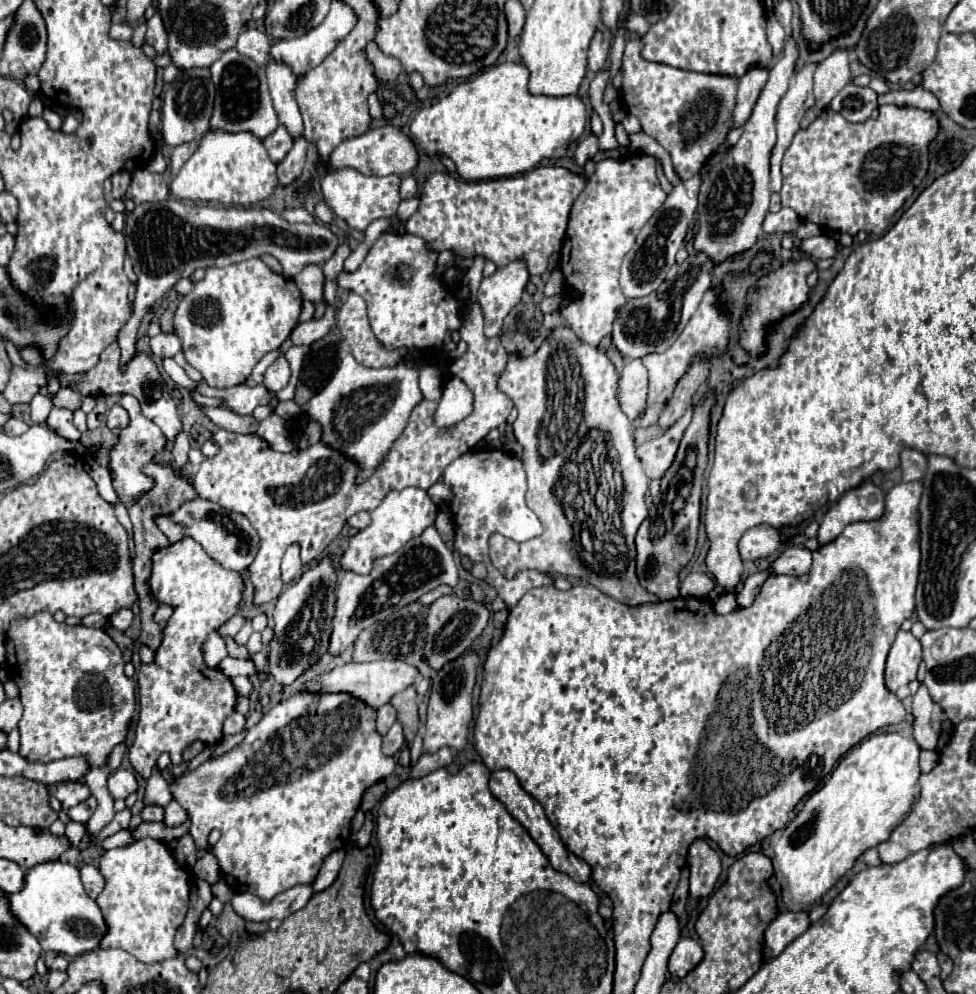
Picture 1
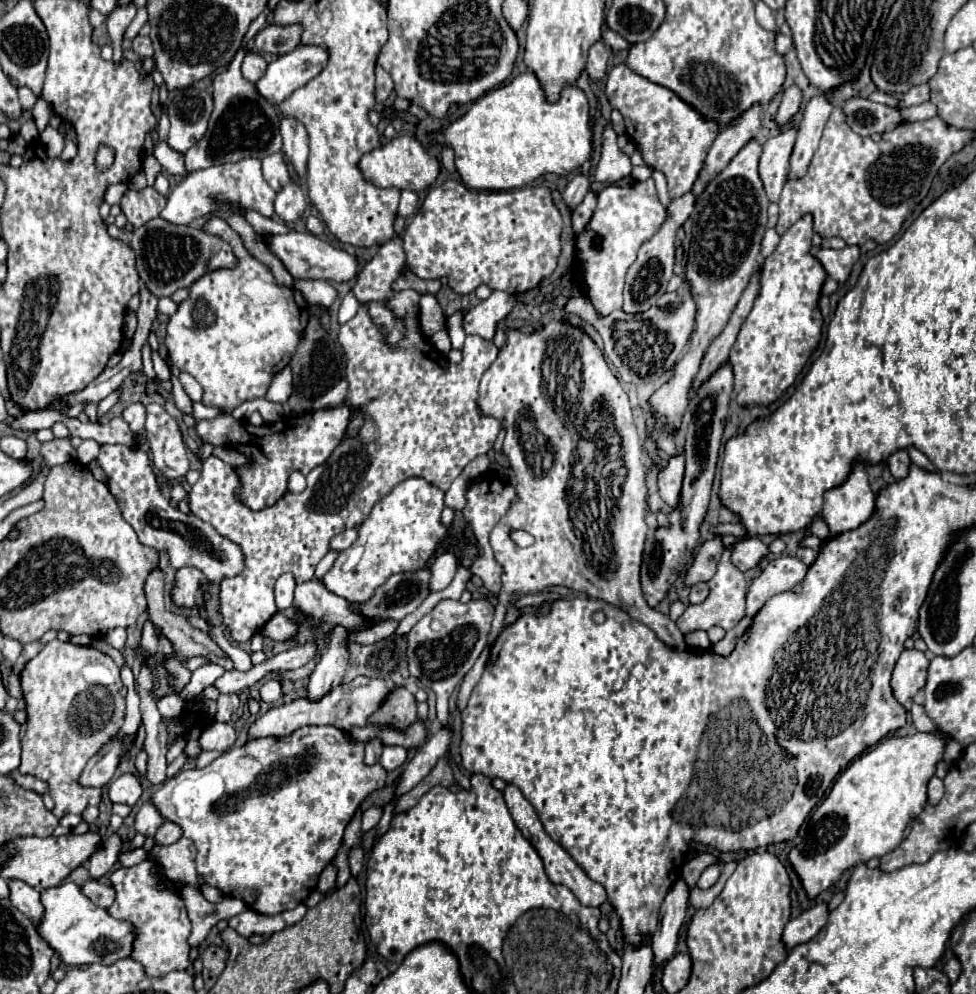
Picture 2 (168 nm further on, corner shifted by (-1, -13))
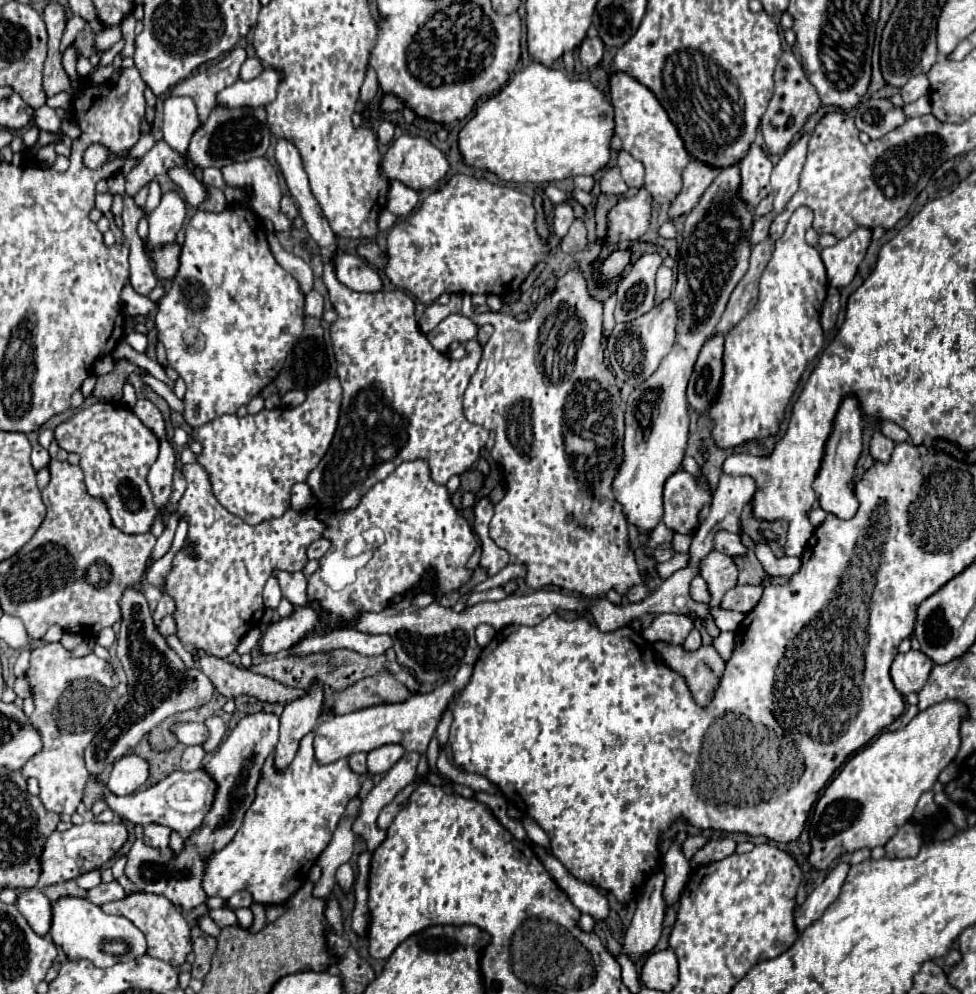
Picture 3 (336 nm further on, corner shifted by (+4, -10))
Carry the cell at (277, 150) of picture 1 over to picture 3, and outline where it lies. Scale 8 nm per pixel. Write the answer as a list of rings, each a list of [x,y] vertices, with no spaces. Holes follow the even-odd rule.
[[[252,158],[246,162],[230,164],[222,168],[222,176],[232,188],[242,188],[246,184],[252,186],[252,212],[270,220],[276,232],[290,230],[290,220],[280,212],[282,192],[278,186],[278,172],[266,158]]]

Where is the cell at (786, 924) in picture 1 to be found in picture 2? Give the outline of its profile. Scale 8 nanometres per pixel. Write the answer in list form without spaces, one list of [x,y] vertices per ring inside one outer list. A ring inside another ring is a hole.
[[[817,903],[809,909],[805,909],[799,917],[791,919],[785,925],[785,931],[783,931],[785,947],[791,951],[793,947],[813,939],[819,933],[819,929],[827,923],[827,917],[829,917],[827,903]]]

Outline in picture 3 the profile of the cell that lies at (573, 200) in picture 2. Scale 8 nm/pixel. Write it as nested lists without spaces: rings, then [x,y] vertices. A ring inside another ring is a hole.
[[[564,200],[554,210],[554,234],[558,234],[562,238],[568,232],[568,228],[570,228],[572,222],[574,222],[572,204],[568,200]]]

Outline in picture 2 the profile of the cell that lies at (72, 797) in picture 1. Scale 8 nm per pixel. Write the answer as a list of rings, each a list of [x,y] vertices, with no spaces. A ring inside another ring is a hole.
[[[53,639],[25,665],[21,687],[27,701],[27,731],[19,773],[43,779],[49,785],[49,795],[55,801],[53,815],[59,819],[67,813],[83,813],[87,805],[99,805],[101,789],[79,785],[79,775],[95,751],[121,731],[125,697],[121,695],[123,684],[117,663],[93,647]]]

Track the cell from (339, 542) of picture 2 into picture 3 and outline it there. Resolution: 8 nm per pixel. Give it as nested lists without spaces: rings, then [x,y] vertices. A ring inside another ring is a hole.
[[[318,538],[316,542],[312,542],[310,544],[310,548],[308,548],[308,558],[312,560],[312,558],[322,558],[326,552],[328,552],[328,548],[330,548],[330,540],[326,540],[326,538]]]

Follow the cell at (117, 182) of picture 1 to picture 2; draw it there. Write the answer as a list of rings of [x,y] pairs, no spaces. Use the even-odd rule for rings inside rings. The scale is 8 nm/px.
[[[117,183],[117,185],[109,185],[107,187],[107,191],[105,191],[105,201],[109,203],[109,205],[115,205],[115,203],[119,203],[119,199],[123,197],[123,193],[127,191],[127,185],[125,183]]]

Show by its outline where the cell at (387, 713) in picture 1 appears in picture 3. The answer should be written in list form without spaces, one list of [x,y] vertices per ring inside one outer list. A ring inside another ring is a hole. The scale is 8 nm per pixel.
[[[356,752],[352,754],[348,760],[350,760],[350,768],[356,772],[356,774],[364,774],[366,772],[366,756],[364,752]]]

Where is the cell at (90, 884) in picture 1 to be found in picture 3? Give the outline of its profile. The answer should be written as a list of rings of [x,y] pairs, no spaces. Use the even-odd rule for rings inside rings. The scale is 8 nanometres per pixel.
[[[112,880],[110,884],[104,884],[104,882],[100,882],[98,886],[90,888],[86,898],[88,898],[92,904],[96,904],[96,906],[102,906],[102,904],[106,904],[106,902],[120,900],[120,898],[124,898],[124,896],[126,896],[126,892],[122,890],[122,886],[120,886],[116,880]]]

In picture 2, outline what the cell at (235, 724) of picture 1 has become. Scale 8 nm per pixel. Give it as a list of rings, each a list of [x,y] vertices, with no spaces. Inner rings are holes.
[[[213,721],[209,723],[201,737],[199,737],[199,745],[203,751],[209,751],[209,749],[217,749],[217,751],[227,751],[233,747],[237,739],[237,733],[231,725],[227,723],[219,723],[219,721]]]

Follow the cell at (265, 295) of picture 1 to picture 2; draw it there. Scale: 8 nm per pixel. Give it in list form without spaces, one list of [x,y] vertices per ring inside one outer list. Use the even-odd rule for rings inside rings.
[[[211,215],[211,219],[201,227],[205,233],[219,237],[229,243],[237,263],[231,269],[215,269],[199,277],[189,287],[189,297],[179,303],[179,309],[169,317],[165,345],[169,349],[169,361],[189,375],[193,375],[203,387],[201,403],[207,407],[217,407],[223,413],[231,413],[245,401],[265,397],[267,387],[273,377],[289,365],[291,357],[297,351],[301,335],[309,321],[309,303],[297,289],[277,285],[271,269],[255,259],[243,245],[239,233],[235,233],[225,219]]]

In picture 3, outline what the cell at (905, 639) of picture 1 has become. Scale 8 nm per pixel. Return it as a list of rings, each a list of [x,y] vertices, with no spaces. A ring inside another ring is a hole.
[[[910,650],[906,654],[898,654],[890,668],[890,676],[892,676],[896,690],[902,696],[906,696],[910,692],[918,692],[926,684],[932,666],[934,666],[932,660],[920,650]]]

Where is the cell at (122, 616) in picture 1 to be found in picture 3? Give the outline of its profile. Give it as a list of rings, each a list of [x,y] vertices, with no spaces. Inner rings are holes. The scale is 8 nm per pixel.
[[[102,628],[102,632],[96,634],[96,642],[104,648],[110,648],[114,642],[116,642],[116,634],[112,628]]]

